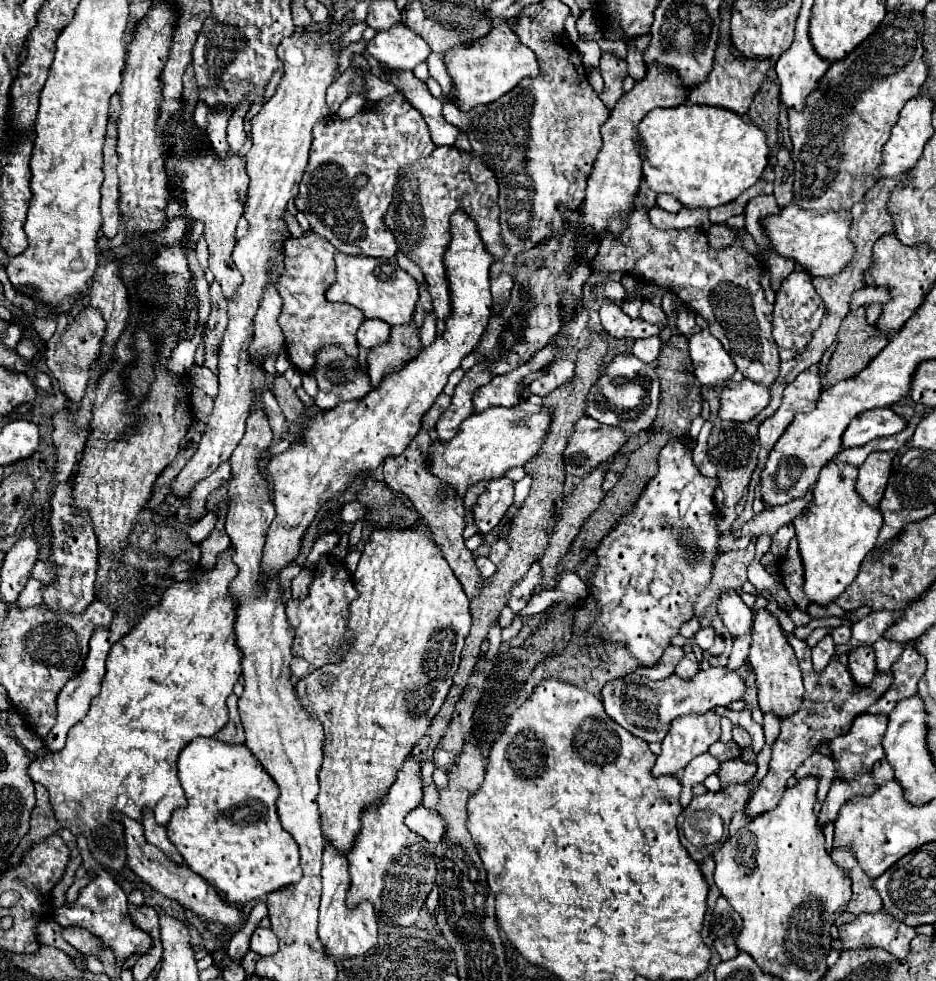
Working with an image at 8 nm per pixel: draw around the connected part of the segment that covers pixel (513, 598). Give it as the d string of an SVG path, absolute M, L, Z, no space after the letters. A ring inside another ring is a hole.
M533 564L531 570L529 570L529 572L517 582L517 586L511 588L511 592L509 592L509 600L507 600L507 606L509 606L515 614L517 614L517 612L529 602L531 592L535 590L539 578L541 578L541 568L539 568L539 564Z

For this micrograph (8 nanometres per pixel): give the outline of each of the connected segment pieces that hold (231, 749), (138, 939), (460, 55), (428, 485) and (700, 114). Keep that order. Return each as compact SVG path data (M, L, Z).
M195 738L179 756L179 780L187 796L187 806L173 812L167 836L181 852L185 864L205 878L225 902L245 904L265 900L267 894L301 880L297 844L281 828L275 808L279 788L247 746L231 746L217 738Z
M83 836L77 838L77 844L79 844L79 850L82 857L82 865L87 870L97 870L97 878L91 880L81 892L79 892L79 900L75 904L65 904L61 908L57 908L57 922L65 928L65 926L79 926L79 928L85 928L89 930L93 936L97 936L99 940L103 940L105 946L109 946L115 954L117 960L125 962L129 960L131 956L139 954L147 954L153 946L153 940L147 932L135 928L131 922L129 922L129 914L127 914L127 896L123 892L123 888L115 882L113 874L103 870L101 866L95 864L91 852L89 852L89 846L87 840Z
M501 24L491 28L481 40L475 40L475 44L453 48L445 54L445 66L453 80L453 92L451 100L459 110L469 110L479 104L489 104L499 100L503 94L513 90L525 76L537 76L539 64L535 54L523 46L515 32L511 32L509 26Z
M421 430L417 434L417 438L411 440L411 444L405 448L405 452L401 456L395 456L395 458L387 458L385 464L383 464L383 482L395 490L395 492L401 492L405 494L415 510L423 516L423 520L429 524L431 532L433 532L433 538L435 538L435 544L441 548L443 556L447 558L453 574L457 576L457 580L461 582L465 594L469 598L473 598L475 594L479 594L479 584L483 582L483 578L479 576L479 570L475 566L475 560L473 560L473 554L465 548L465 540L463 540L463 528L465 528L465 522L463 522L463 514L465 514L465 508L463 508L463 500L459 498L449 498L445 496L445 490L441 488L441 482L429 472L429 464L425 460L427 452L429 452L429 446L431 446L431 438L429 438L429 432L427 430Z
M681 104L675 108L655 108L639 122L639 140L643 144L643 178L647 186L661 194L671 194L685 208L715 208L733 202L741 192L751 188L763 174L767 166L769 148L765 144L765 132L759 130L747 118L735 112L713 108L713 106L691 106Z

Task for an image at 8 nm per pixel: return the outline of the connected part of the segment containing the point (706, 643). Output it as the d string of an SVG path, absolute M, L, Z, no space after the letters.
M707 626L707 628L701 628L701 630L693 636L693 642L705 652L705 650L709 650L709 648L713 646L713 638L715 638L715 632L713 632L711 626Z

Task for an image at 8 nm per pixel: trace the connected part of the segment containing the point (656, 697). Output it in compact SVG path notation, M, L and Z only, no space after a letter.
M727 668L699 670L697 676L693 676L693 680L681 680L677 674L673 674L657 682L631 672L605 684L605 688L601 690L601 700L605 712L633 736L645 742L663 742L671 720L685 714L703 714L717 706L725 706L733 700L743 700L745 692L747 686L741 680L741 676Z

